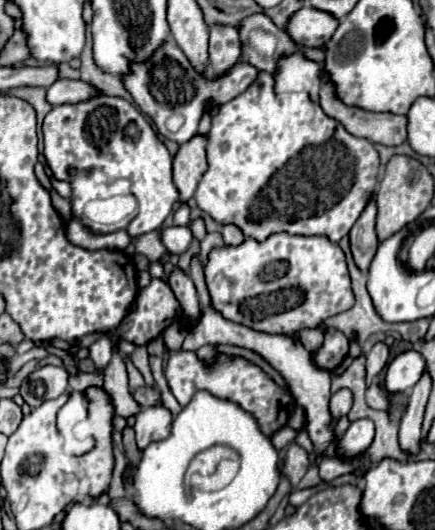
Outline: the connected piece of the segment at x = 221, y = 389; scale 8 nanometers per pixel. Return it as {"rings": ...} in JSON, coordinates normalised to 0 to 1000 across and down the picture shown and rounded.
{"rings":[[[389,664],[379,691],[379,717],[416,766],[434,762],[448,740],[476,736],[490,747],[508,747],[517,755],[554,762],[568,777],[582,774],[591,781],[591,792],[600,792],[600,811],[614,823],[628,823],[637,811],[646,811],[660,800],[669,777],[678,774],[678,755],[669,740],[637,728],[591,687],[554,672],[526,672],[499,664],[494,679],[485,687],[471,687],[448,664]]]}

